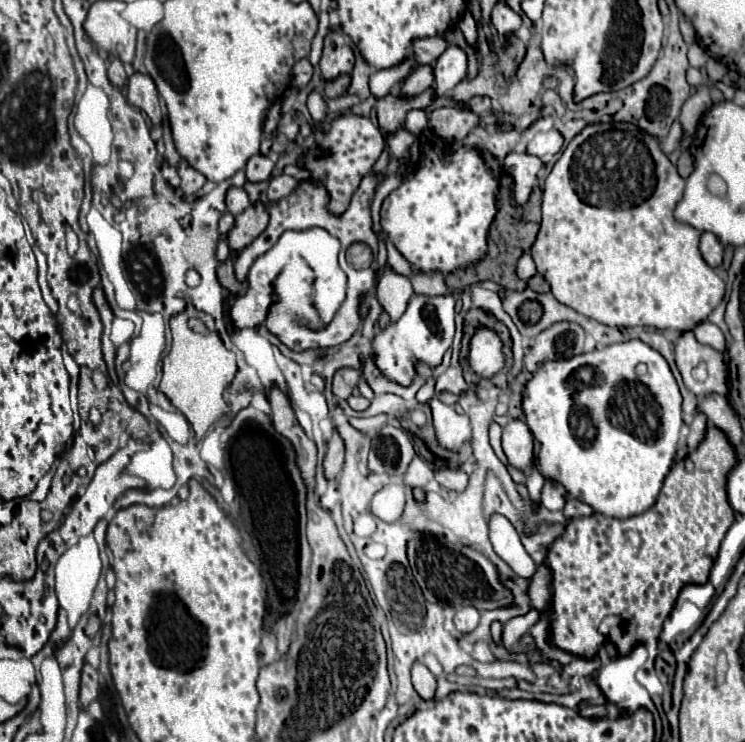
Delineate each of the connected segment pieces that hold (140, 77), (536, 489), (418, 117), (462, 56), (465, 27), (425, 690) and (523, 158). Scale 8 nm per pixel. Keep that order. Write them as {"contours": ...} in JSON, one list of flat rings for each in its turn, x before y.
{"contours":[[[135,72,127,80,125,94,127,94,127,102,141,108,141,110,145,110,153,124,161,124,163,112,161,112,159,94,157,94,157,88,155,88,155,82,153,82,151,76]],[[533,468,529,474,527,474,527,488,529,488,529,494,533,500,539,500,539,492,541,492,541,486,543,486,543,476,541,472,537,472,537,468]],[[414,109,407,113,405,118,405,127,413,132,414,135,421,135,428,129,428,117,424,110]],[[459,46,447,48,433,64,435,72,434,97,449,96,451,90,467,76,467,54]],[[465,10,465,12,463,12,461,22,459,22,459,28,461,28,461,32,463,32,463,36,465,36,467,44,469,44,469,46,471,46,475,52,479,52,479,34,477,34,477,22,475,22,475,18,471,16,471,10]],[[415,662,413,668,411,668,411,676,413,676,413,686,415,690,419,692,419,696,427,702,433,700,433,694,435,694,435,676,429,672,429,668,421,662]],[[511,152,505,158,505,170,515,180,515,204,525,204,537,182,537,172,543,162,527,152]]]}

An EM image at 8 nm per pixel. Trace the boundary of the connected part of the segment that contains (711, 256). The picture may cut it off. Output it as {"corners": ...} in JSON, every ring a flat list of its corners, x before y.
{"corners":[[703,232,703,234,701,234,699,250,701,250,703,260,705,260,711,268,721,266,721,262,723,262,723,246,721,246,721,242,717,240,717,236,715,236,715,234]]}

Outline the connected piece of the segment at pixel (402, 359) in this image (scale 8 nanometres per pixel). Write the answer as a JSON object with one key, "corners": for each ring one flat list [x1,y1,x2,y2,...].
{"corners":[[413,296,405,314,383,328,373,338,373,362,379,372,399,386,411,386,417,376,417,362,425,362,431,368,437,368,443,362,445,352,451,348,455,336,455,298,453,296]]}

